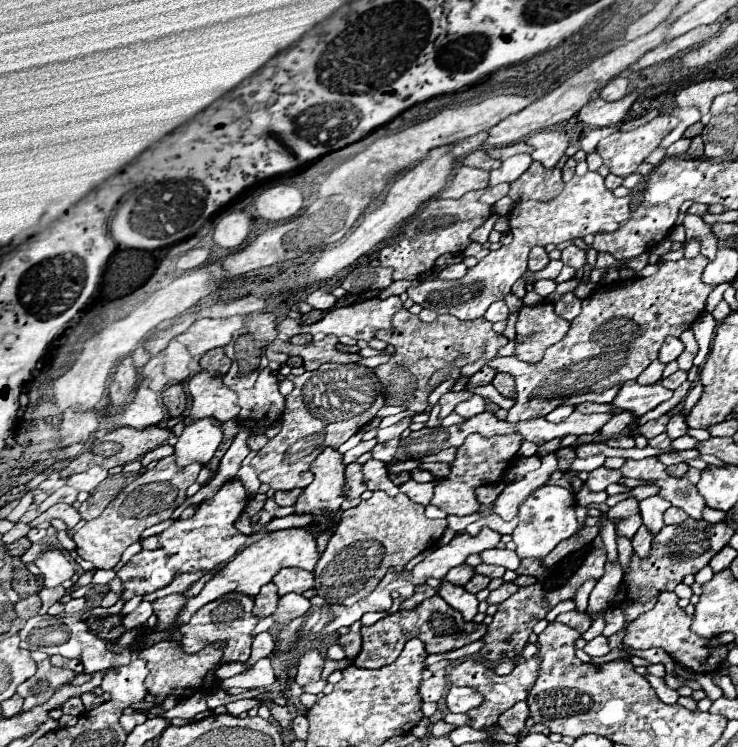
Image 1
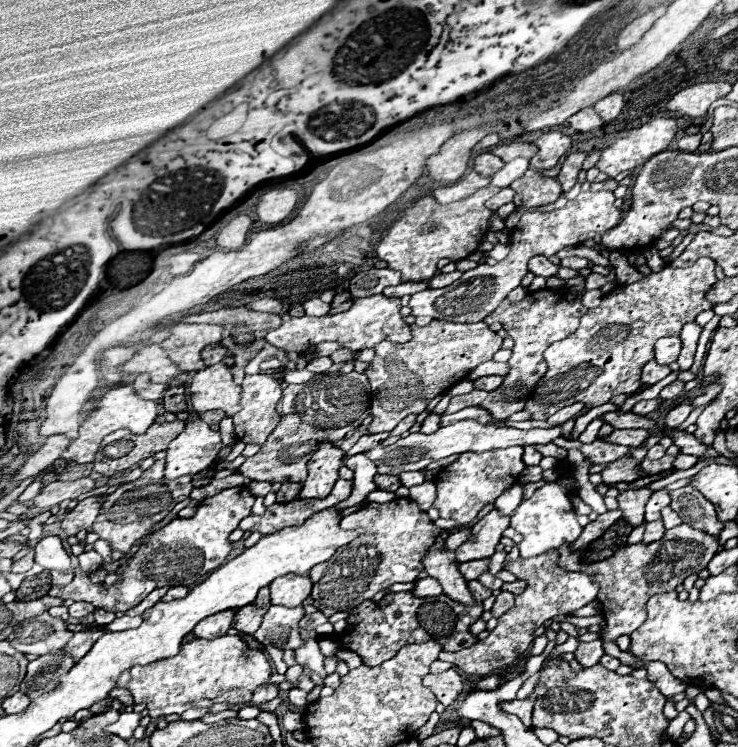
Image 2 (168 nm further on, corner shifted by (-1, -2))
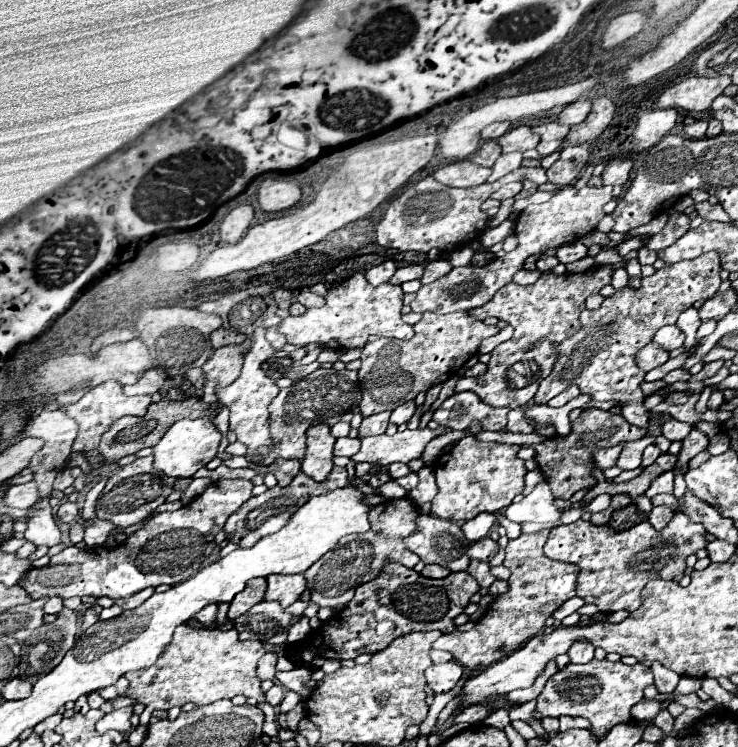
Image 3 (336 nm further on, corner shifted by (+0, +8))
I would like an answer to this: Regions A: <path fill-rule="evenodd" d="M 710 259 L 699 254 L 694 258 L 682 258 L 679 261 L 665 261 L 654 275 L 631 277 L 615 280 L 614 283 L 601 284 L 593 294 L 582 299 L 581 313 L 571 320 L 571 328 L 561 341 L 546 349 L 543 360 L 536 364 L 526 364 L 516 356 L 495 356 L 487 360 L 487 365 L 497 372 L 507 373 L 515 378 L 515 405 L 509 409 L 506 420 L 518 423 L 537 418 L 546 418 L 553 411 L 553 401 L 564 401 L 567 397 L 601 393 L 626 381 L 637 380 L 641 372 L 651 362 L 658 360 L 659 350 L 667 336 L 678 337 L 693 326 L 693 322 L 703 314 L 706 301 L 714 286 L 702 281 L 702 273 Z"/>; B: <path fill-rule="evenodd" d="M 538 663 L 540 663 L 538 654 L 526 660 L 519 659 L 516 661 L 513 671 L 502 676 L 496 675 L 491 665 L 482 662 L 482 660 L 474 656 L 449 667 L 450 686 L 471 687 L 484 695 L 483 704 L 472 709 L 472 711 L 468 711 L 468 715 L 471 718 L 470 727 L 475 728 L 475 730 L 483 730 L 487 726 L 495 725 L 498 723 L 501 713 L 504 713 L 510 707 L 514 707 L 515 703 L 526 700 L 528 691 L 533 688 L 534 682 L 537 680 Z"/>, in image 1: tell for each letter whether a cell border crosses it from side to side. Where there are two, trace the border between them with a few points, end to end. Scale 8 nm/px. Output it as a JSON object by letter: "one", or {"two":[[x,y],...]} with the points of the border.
{"A":"one","B":"one"}

